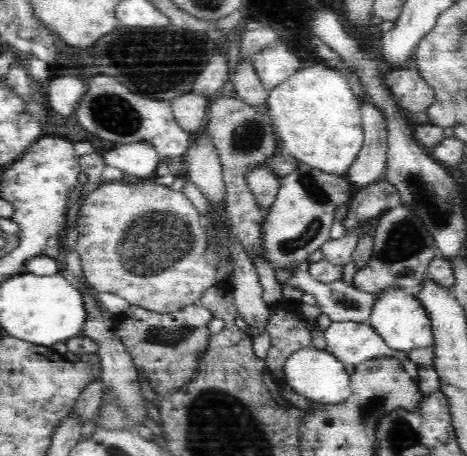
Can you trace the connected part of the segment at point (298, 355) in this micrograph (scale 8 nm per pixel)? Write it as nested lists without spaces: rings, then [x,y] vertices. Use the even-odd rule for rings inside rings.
[[[313,345],[296,350],[286,358],[284,375],[286,383],[294,389],[296,394],[323,405],[344,402],[353,393],[350,376],[343,362],[328,350],[321,350]]]

